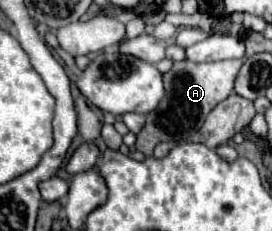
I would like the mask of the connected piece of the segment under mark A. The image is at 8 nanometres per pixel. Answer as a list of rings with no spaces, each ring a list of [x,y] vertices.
[[[186,59],[174,63],[174,67],[168,73],[164,73],[166,95],[160,107],[154,111],[156,119],[146,121],[144,129],[136,135],[136,149],[146,157],[150,157],[154,145],[158,145],[160,141],[186,141],[194,133],[198,133],[200,127],[204,125],[206,115],[234,91],[236,73],[240,71],[242,63],[244,63],[242,59],[214,63],[194,63]]]

